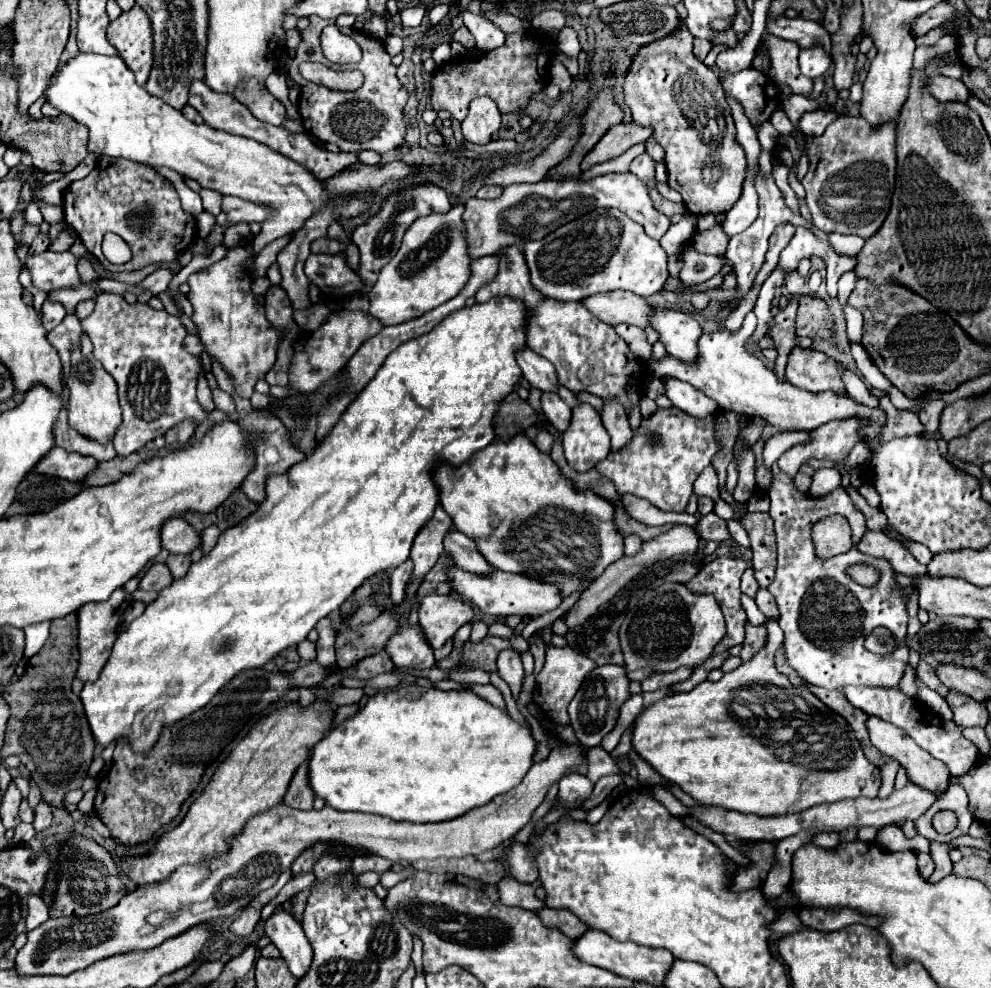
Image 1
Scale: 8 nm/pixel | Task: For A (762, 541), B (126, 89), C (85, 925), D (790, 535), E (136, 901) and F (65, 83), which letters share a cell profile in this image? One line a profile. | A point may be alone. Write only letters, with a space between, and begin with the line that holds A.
A
B F
C E
D

